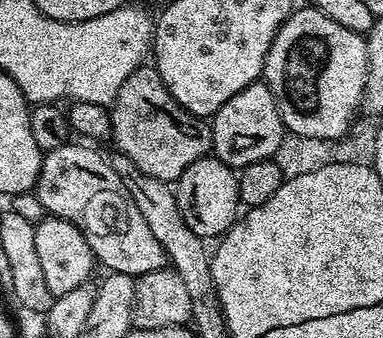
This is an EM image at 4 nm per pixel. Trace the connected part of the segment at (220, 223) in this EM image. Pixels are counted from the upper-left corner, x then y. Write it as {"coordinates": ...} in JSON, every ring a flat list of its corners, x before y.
{"coordinates":[[213,154,201,156,196,162,192,162,192,166,188,166,188,170,184,170,184,174,176,182,176,191,180,214,184,214,184,222,192,226,192,234,203,238,218,238,239,219,240,201,235,169,220,162]]}

